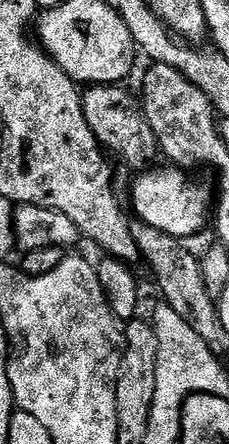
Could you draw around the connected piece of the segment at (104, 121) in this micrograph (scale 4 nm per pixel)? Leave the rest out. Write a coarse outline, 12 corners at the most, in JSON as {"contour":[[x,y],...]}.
{"contour":[[119,84],[83,90],[86,123],[128,165],[157,156],[144,110]]}

